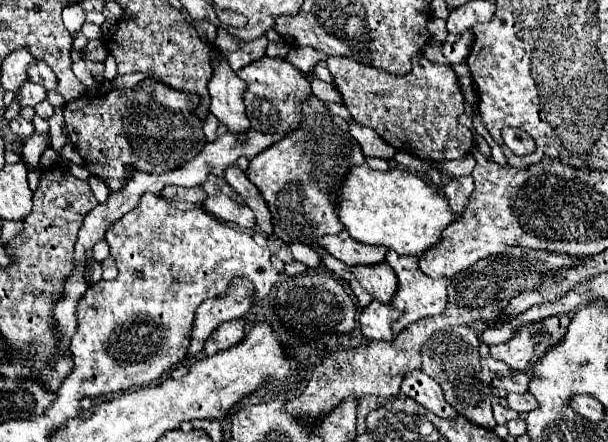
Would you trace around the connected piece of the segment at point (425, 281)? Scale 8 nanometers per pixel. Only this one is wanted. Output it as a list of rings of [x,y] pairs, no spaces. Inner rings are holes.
[[[388,251],[386,261],[388,265],[394,269],[396,277],[398,277],[398,291],[392,299],[392,305],[398,307],[404,315],[400,315],[400,319],[394,323],[394,333],[400,333],[408,323],[414,323],[422,317],[430,317],[430,315],[440,315],[444,311],[447,303],[447,287],[450,280],[447,278],[432,279],[428,275],[424,275],[418,267],[418,259],[420,257],[410,257],[410,255],[398,255],[396,251]]]

